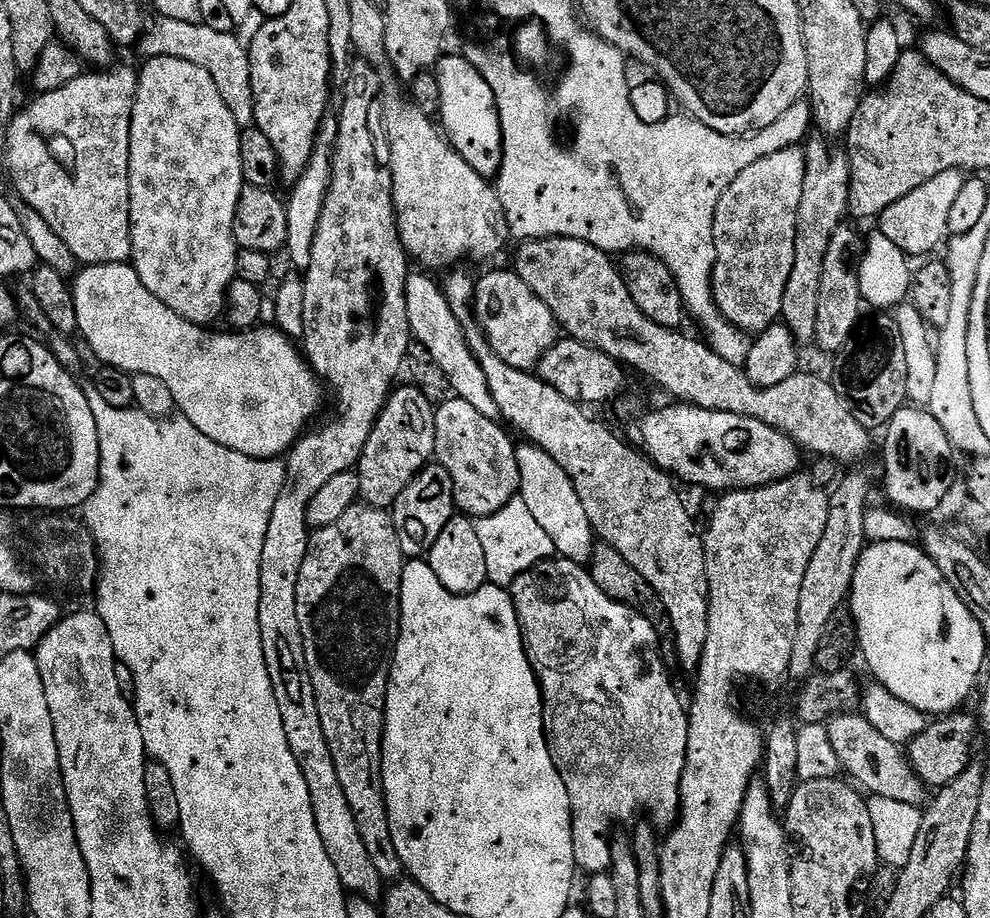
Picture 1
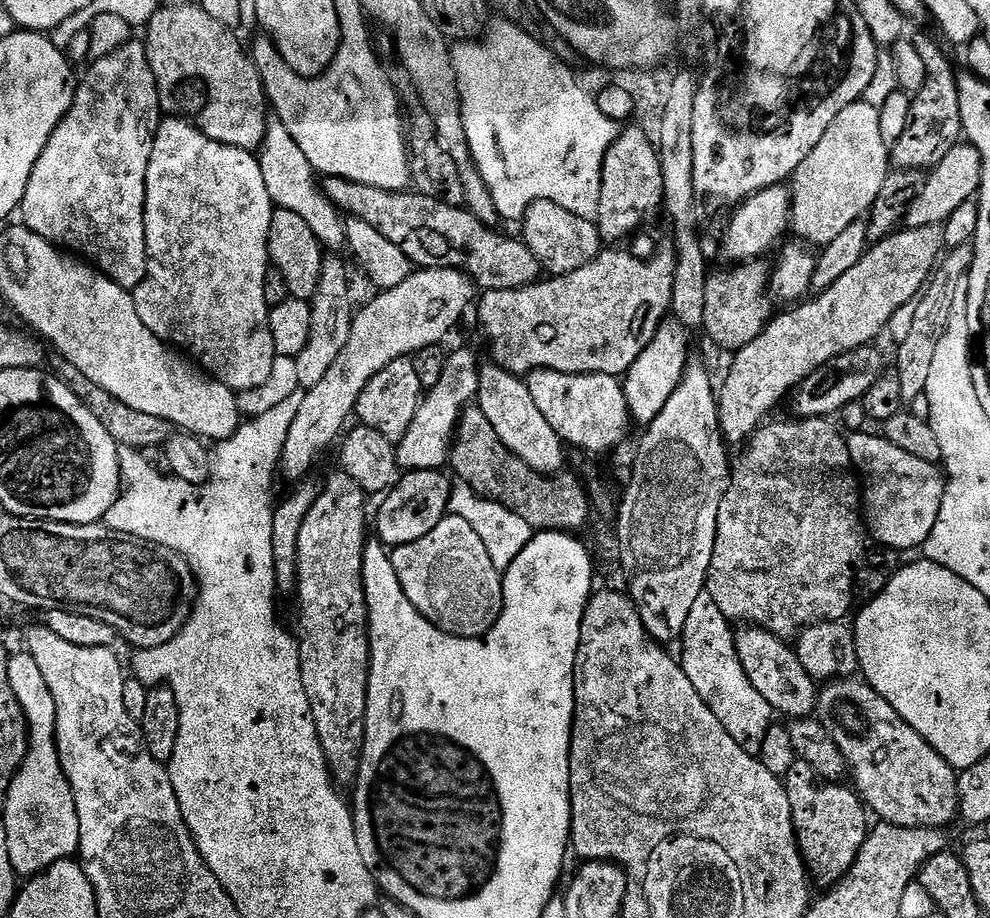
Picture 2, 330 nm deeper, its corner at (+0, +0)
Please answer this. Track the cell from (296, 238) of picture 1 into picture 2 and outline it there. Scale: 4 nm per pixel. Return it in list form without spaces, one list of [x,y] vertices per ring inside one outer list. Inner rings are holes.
[[[325,255],[322,262],[322,274],[318,282],[318,290],[310,301],[312,317],[310,318],[310,342],[302,354],[294,357],[296,364],[296,380],[301,389],[307,390],[318,386],[326,372],[333,365],[338,354],[345,349],[346,340],[350,337],[351,324],[354,315],[352,308],[352,288],[348,285],[348,268],[339,260],[339,255]]]

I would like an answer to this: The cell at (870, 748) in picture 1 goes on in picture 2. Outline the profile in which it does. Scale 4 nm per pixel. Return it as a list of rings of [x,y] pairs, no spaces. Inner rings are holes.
[[[755,626],[737,627],[734,635],[742,670],[746,670],[746,678],[750,678],[754,690],[770,702],[773,713],[780,715],[781,712],[787,718],[811,717],[816,711],[818,684],[810,674],[806,674],[795,647],[772,632]]]

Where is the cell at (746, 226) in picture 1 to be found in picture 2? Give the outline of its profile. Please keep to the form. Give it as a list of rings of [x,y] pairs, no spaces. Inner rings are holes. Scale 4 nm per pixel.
[[[763,259],[741,263],[733,272],[713,271],[706,282],[706,312],[703,331],[720,348],[745,348],[774,315],[770,299],[770,268]]]

